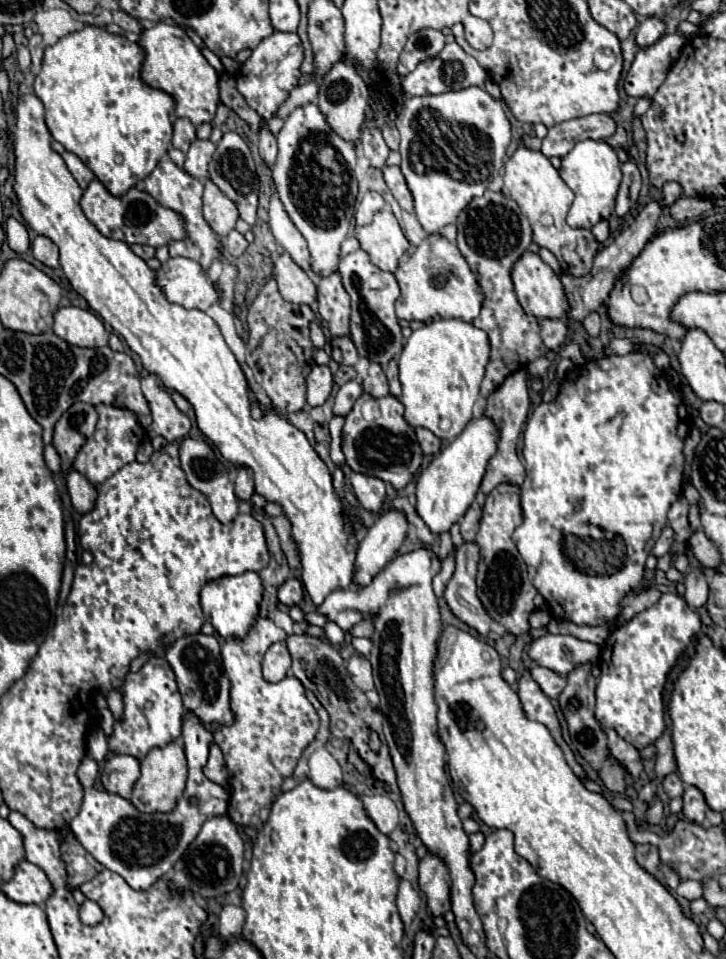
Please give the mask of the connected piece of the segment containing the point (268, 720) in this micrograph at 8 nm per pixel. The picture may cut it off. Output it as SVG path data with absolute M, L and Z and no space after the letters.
M256 617L244 637L232 637L222 643L222 661L230 679L230 709L234 723L214 735L214 743L222 749L228 781L232 785L228 815L234 825L260 827L260 809L272 803L282 781L292 775L304 747L312 743L318 731L318 715L304 695L304 687L296 677L268 683L262 677L260 663L268 647L284 641L288 633L268 617Z

